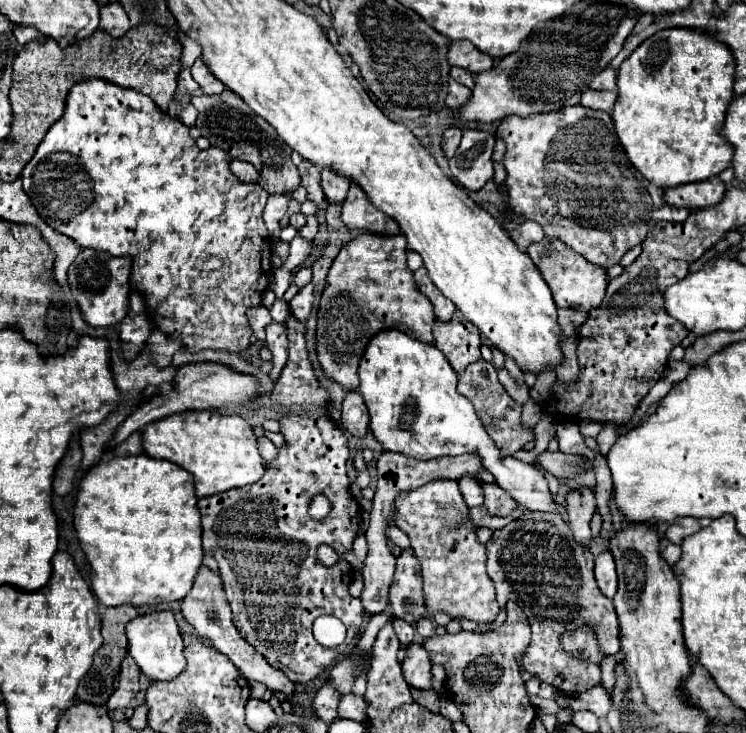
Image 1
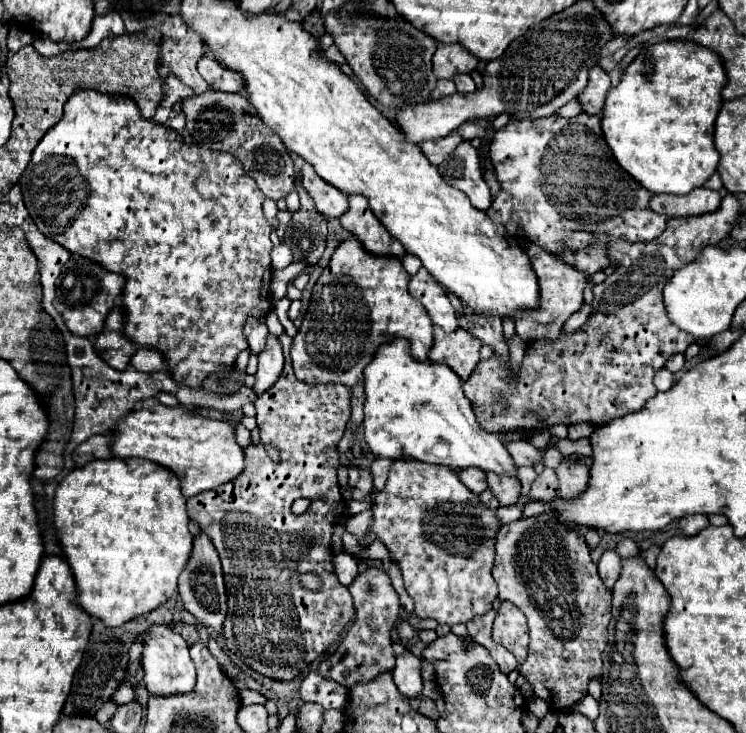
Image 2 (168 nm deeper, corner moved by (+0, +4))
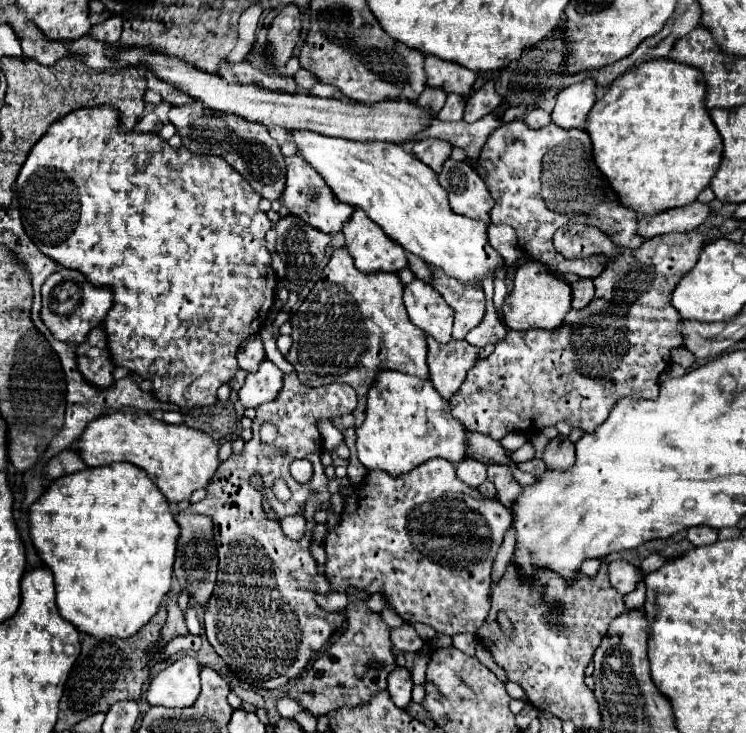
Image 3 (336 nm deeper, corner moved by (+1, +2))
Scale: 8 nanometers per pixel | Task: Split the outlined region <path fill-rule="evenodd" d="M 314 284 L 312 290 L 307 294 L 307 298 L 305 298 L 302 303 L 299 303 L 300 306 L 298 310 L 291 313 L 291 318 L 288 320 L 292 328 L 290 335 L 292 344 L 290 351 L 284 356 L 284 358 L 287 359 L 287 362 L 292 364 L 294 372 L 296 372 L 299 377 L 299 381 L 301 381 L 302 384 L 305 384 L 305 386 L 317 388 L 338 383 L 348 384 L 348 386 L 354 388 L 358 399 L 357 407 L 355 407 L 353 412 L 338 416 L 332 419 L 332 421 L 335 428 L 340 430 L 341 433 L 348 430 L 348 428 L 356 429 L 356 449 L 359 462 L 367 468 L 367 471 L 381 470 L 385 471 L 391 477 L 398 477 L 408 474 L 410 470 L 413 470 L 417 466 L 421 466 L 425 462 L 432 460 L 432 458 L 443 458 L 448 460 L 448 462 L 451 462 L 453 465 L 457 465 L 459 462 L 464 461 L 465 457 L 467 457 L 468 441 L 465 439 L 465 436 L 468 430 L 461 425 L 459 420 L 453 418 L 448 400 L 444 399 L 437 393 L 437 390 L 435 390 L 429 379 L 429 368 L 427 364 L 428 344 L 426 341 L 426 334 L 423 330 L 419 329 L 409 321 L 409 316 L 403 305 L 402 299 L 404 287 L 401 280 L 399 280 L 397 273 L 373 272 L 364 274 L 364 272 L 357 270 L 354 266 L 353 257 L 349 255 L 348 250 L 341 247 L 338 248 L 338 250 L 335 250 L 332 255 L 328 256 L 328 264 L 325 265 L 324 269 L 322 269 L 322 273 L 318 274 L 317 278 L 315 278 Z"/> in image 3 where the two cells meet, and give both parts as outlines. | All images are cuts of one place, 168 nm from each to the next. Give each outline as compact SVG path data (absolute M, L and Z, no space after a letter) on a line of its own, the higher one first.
M344 247L335 250L328 256L328 264L322 273L315 278L312 290L307 298L299 303L297 311L291 313L288 320L291 324L291 349L284 356L292 364L299 381L305 386L317 388L329 384L348 384L357 394L357 407L353 412L338 416L333 425L341 433L348 428L357 429L361 425L367 409L368 392L375 384L379 372L390 370L429 379L427 364L428 344L423 330L409 321L407 310L403 305L404 287L397 273L373 272L364 274L354 266L353 257Z
M385 370L379 372L377 379L375 379L375 384L373 384L373 387L368 392L367 409L365 411L364 419L361 425L359 425L356 429L357 458L359 462L367 468L367 471L381 470L385 471L391 477L398 477L408 474L410 470L413 470L417 466L421 466L425 462L432 460L432 458L443 458L448 460L448 462L451 462L451 464L457 465L459 462L464 461L465 457L467 457L468 441L465 439L466 432L468 432L468 430L461 425L461 422L453 418L448 400L444 399L437 393L437 390L435 390L430 380L424 380L417 378L417 376L410 376L410 374L405 374L402 372Z

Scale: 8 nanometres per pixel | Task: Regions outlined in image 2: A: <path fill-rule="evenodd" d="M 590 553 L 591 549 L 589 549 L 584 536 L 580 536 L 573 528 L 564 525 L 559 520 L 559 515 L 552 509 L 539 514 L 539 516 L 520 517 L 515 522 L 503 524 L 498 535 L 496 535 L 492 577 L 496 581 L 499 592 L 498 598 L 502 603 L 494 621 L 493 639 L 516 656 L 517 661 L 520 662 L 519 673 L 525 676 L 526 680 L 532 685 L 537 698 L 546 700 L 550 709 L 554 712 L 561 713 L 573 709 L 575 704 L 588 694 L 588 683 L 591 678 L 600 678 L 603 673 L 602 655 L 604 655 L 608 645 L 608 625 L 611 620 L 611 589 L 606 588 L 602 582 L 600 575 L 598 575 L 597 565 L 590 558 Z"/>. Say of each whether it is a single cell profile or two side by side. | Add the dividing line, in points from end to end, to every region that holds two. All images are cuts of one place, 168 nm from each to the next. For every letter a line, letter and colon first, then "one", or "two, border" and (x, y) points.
A: two, border (502, 601), (509, 600), (526, 619), (528, 629), (527, 653), (520, 662)

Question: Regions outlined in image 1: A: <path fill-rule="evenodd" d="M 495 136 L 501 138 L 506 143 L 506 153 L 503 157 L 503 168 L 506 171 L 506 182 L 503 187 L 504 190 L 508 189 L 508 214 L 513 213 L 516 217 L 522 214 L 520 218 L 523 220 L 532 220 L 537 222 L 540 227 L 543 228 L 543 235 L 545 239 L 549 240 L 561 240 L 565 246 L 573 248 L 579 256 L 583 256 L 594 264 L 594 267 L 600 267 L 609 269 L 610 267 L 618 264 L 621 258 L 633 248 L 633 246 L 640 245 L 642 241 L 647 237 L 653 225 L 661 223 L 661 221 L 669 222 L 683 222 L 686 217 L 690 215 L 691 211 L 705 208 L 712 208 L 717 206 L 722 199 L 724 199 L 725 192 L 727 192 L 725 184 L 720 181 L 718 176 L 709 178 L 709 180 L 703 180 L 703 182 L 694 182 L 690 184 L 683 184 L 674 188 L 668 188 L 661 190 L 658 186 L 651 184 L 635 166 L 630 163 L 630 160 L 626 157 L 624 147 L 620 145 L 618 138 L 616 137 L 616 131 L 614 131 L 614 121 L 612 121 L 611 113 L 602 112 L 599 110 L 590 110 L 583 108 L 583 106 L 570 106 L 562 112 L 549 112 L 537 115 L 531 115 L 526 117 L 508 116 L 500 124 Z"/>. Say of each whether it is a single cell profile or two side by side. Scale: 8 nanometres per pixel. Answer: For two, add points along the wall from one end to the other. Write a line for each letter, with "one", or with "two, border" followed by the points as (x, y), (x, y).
A: two, border (663, 191), (662, 198), (668, 204), (691, 210)

